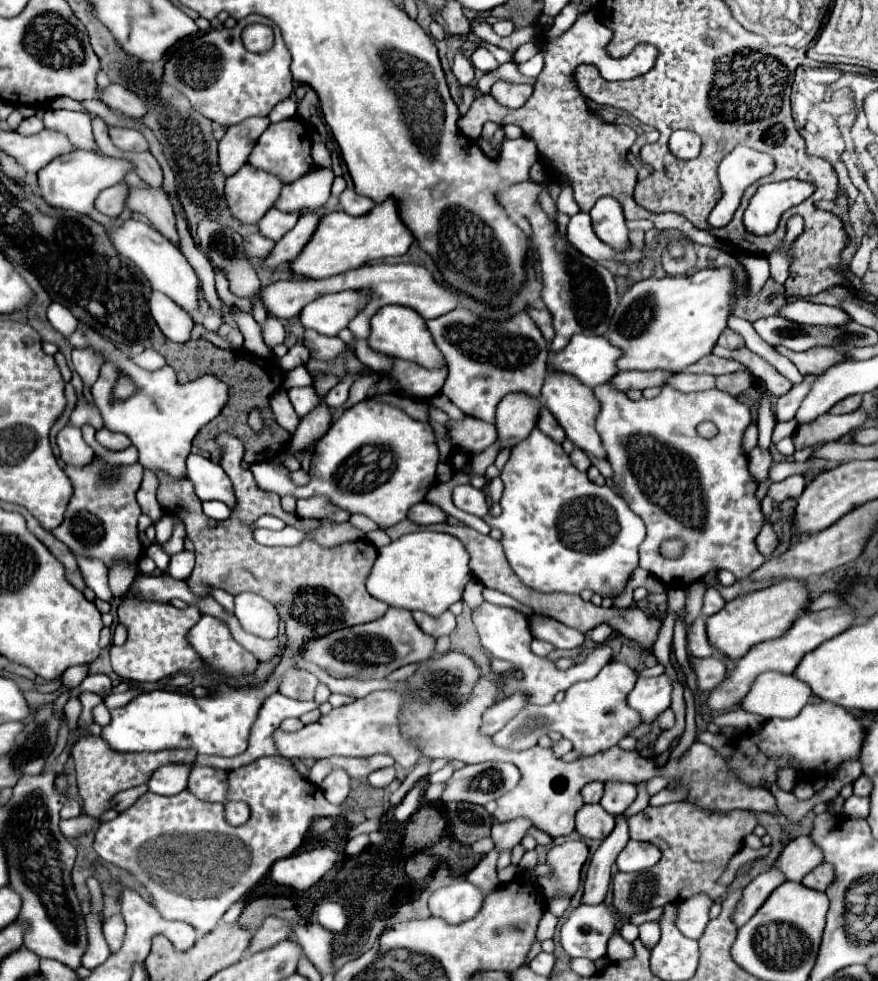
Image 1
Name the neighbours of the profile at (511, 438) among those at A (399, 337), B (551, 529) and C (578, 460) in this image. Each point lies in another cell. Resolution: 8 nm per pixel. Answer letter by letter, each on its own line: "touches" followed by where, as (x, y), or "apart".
A: apart
B: touches (523, 439)
C: apart

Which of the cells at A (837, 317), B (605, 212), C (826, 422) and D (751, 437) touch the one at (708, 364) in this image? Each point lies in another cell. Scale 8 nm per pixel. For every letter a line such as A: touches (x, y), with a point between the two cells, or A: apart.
A: apart
B: apart
C: apart
D: apart

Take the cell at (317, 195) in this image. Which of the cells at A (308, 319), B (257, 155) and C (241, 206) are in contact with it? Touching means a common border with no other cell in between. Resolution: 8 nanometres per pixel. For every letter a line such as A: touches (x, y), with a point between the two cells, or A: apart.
A: apart
B: touches (300, 177)
C: touches (277, 196)

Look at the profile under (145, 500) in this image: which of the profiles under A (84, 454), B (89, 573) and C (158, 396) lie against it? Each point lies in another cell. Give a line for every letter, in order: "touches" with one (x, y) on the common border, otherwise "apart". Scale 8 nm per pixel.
A: apart
B: apart
C: touches (150, 470)

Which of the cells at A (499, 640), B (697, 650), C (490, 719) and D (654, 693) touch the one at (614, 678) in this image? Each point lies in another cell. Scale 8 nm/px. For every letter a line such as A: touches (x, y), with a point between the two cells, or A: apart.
A: touches (588, 679)
B: apart
C: touches (509, 720)
D: touches (629, 706)

